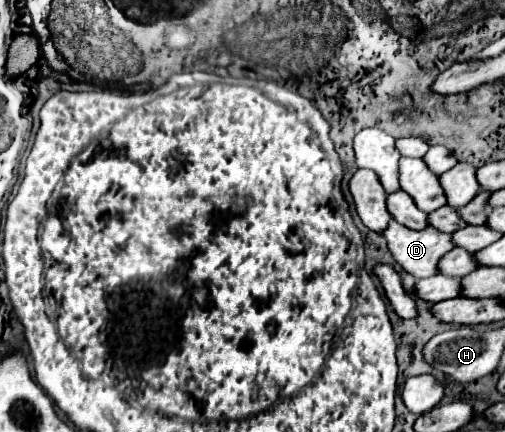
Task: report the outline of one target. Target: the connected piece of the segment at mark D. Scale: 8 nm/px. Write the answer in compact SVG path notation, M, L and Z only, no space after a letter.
M390 220L390 226L380 234L386 238L392 258L414 278L438 274L438 260L454 248L450 234L432 230L432 226L426 226L426 230L410 230Z

